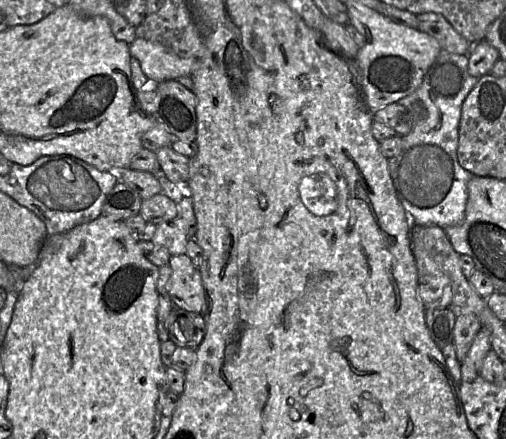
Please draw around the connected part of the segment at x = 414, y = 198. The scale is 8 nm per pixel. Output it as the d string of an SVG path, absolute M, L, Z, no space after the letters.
M441 50L434 63L425 74L420 86L398 103L409 110L416 101L421 101L427 116L414 121L412 130L402 136L400 151L388 159L390 177L399 202L411 220L411 225L435 225L441 228L455 226L462 222L468 198L467 184L474 174L460 166L457 158L459 124L462 104L479 78L468 72L468 55L454 54Z

